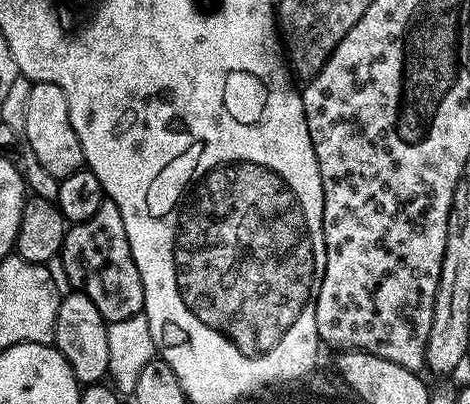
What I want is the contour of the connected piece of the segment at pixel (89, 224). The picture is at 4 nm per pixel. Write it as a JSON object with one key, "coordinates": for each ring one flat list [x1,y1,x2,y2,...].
{"coordinates":[[108,197,103,198,100,209,88,217,88,221,73,224,67,230,66,239,62,243,60,264,62,271,70,278,71,288,81,289,94,302,96,309,106,318,107,324,124,321,144,311,144,285,140,281,140,269,136,269,136,261,132,257,132,249,128,245,128,233,124,233,124,217,120,217,120,209]]}

